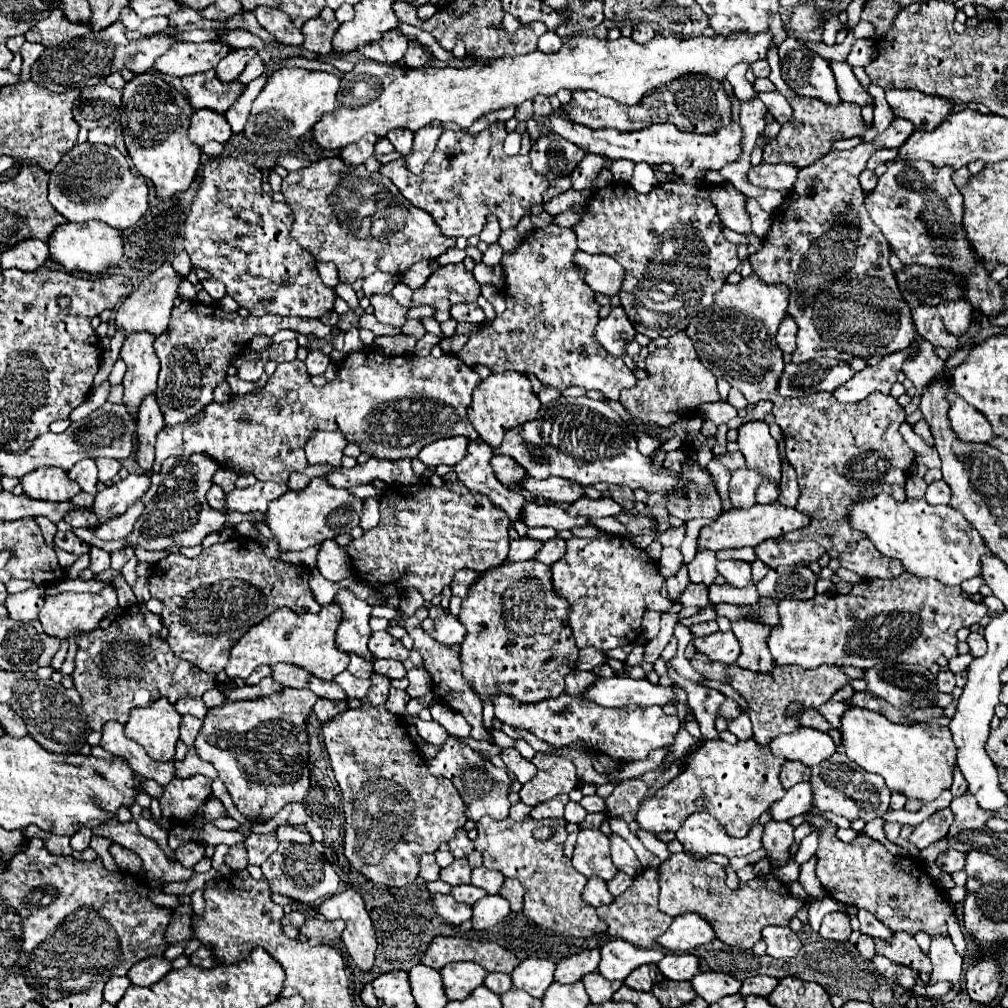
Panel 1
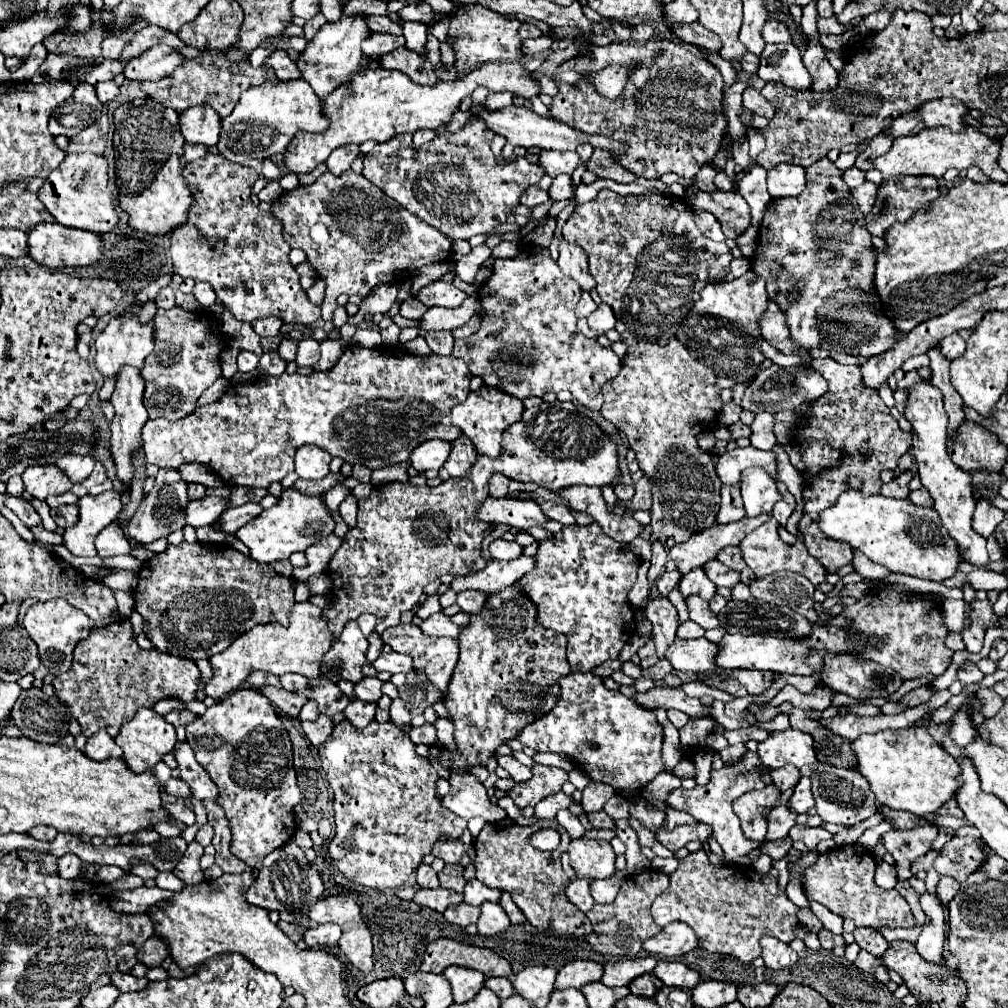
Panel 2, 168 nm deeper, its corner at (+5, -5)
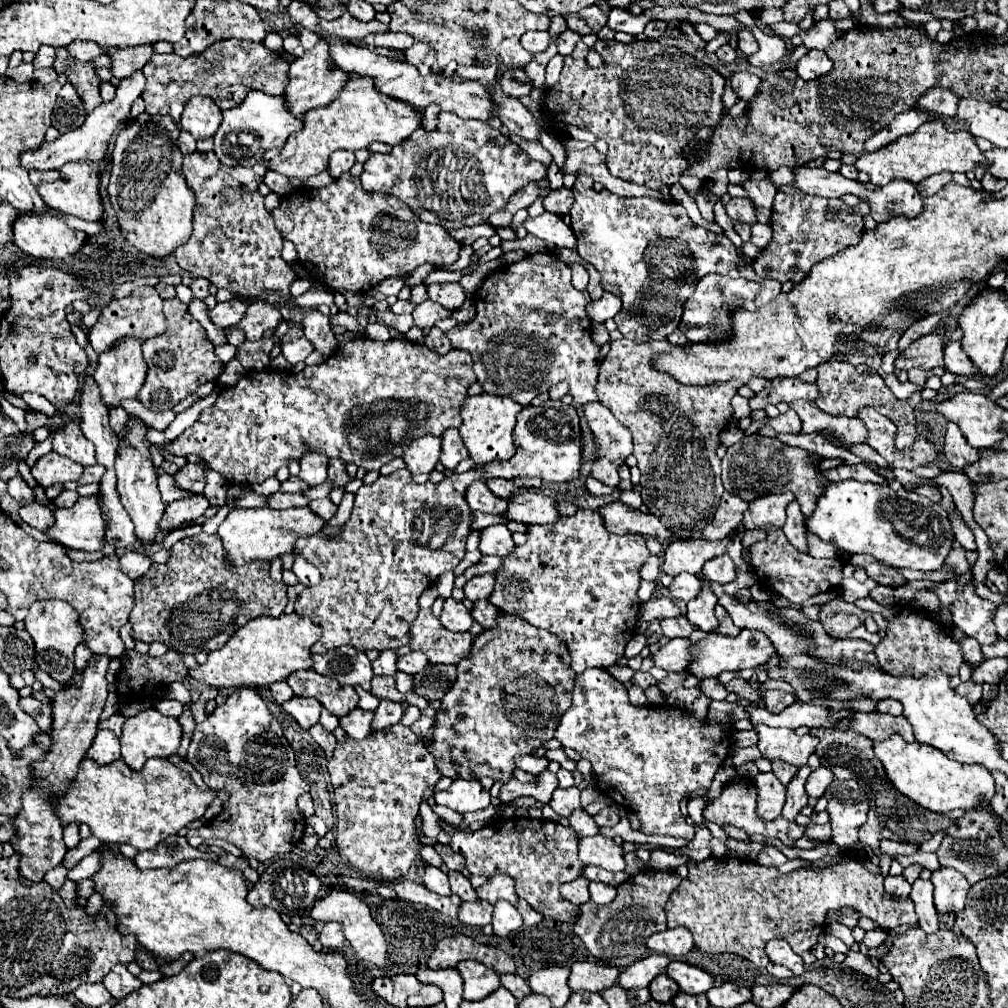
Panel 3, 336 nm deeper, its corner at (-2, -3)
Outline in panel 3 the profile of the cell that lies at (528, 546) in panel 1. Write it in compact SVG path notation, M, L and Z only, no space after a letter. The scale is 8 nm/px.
M501 523L501 525L491 525L481 531L481 541L479 541L479 551L483 555L497 555L497 557L507 557L513 551L515 543L511 539L511 531Z

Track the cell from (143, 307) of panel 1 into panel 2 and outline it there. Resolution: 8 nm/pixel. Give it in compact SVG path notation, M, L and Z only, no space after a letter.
M134 315L112 317L106 329L96 339L96 367L102 375L116 375L122 365L142 367L150 351L154 351L154 321L152 319L150 323L138 323Z

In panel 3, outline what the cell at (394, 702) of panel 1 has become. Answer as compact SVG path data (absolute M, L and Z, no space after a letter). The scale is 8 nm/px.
M381 701L379 703L379 709L375 711L375 717L373 717L373 729L370 729L370 733L377 731L377 729L385 729L393 723L399 723L403 715L403 707L401 703L397 701Z

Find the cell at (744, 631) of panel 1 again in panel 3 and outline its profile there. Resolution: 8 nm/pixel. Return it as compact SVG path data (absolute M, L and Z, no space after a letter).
M767 691L763 697L769 713L781 713L781 709L787 709L789 705L795 703L795 697L785 691Z

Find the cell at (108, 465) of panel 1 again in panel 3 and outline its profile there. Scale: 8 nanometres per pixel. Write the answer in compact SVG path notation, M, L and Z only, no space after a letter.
M97 463L97 465L91 465L91 467L85 467L85 473L83 477L77 481L79 485L85 485L85 483L99 483L101 481L101 475L105 473L105 469Z

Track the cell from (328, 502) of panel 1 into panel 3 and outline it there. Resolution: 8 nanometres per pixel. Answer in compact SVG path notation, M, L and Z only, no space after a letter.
M291 507L285 511L277 511L277 509L231 509L229 515L225 517L225 521L219 525L217 535L223 543L225 555L229 557L227 561L231 565L245 565L249 561L255 559L263 559L269 561L273 557L279 557L281 553L291 553L291 545L299 539L299 537L307 537L307 535L315 535L321 527L323 527L323 519L317 517L309 507Z

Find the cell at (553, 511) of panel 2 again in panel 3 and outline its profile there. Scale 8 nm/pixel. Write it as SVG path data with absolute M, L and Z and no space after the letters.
M525 491L509 499L509 513L505 513L505 519L525 525L553 523L559 519L559 513L551 497L535 491Z

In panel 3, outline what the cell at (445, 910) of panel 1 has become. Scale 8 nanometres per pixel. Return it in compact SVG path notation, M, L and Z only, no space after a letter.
M469 901L459 907L459 921L471 925L471 927L485 927L491 923L493 907L487 901Z

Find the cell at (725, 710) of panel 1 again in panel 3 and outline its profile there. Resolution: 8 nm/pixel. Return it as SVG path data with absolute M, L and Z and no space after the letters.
M707 678L701 681L700 688L702 692L716 701L725 700L727 697L727 690L724 685L721 684L718 678Z

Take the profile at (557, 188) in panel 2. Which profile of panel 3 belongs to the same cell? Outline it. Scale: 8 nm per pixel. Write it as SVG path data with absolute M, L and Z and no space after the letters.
M557 189L557 191L551 191L545 199L543 199L543 207L545 211L551 211L551 213L557 213L559 217L567 215L569 209L573 205L573 195L569 189Z

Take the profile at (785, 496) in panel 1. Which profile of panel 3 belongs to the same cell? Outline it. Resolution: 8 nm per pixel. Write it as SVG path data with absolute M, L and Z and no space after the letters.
M793 501L789 507L787 507L787 523L783 527L783 533L787 535L789 543L801 551L801 553L807 553L807 535L805 535L805 525L803 525L803 513L797 505L797 501Z

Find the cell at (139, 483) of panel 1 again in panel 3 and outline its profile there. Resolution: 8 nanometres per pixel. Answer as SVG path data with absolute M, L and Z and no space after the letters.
M79 497L69 509L55 509L55 523L43 533L69 549L101 551L105 521L101 517L99 497Z

